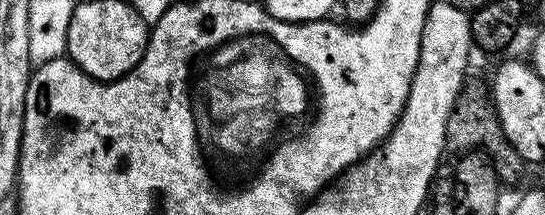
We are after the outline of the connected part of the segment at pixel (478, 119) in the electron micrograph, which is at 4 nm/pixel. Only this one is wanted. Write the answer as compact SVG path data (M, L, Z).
M470 82L464 88L461 96L453 107L451 117L447 121L445 130L446 152L468 153L480 149L488 155L497 171L498 180L505 185L517 185L521 174L527 170L525 160L519 157L519 153L509 142L501 128L501 122L497 120L497 110L493 108L490 92L481 83Z

